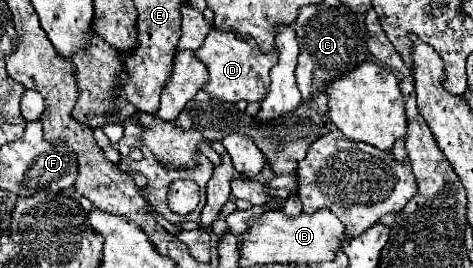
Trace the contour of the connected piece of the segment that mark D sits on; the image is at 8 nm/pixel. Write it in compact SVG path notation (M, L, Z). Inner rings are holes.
M213 28L207 34L203 46L195 54L209 68L209 82L203 86L203 90L211 98L219 98L223 102L261 102L269 92L269 72L277 64L279 56L277 50L261 52L255 42L241 40L233 32L223 32L219 28Z

